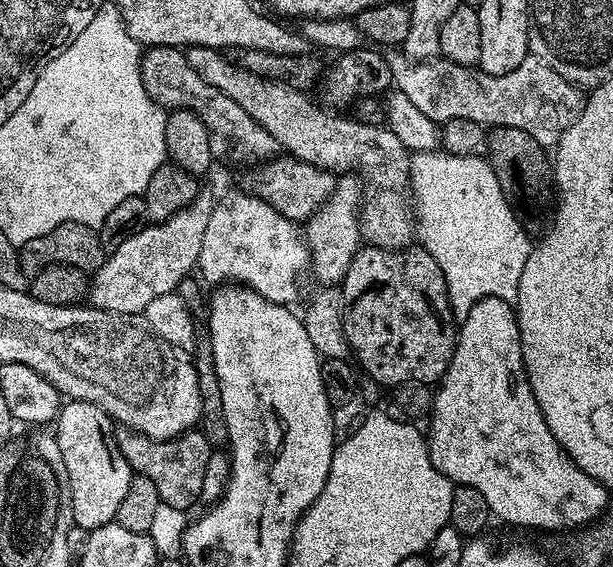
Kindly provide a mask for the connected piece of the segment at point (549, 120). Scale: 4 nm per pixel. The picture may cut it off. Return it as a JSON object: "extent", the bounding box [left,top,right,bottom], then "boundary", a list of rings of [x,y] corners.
{"extent":[386,50,586,149],"boundary":[[[392,50],[396,51],[387,52],[386,58],[390,65],[395,90],[410,97],[411,103],[438,125],[461,119],[474,121],[488,129],[513,127],[530,133],[534,141],[538,141],[546,149],[552,149],[562,137],[562,133],[566,133],[566,129],[570,129],[572,122],[580,116],[586,102],[585,96],[574,84],[566,81],[566,77],[562,77],[550,65],[546,65],[535,57],[524,59],[522,65],[518,65],[518,69],[510,69],[510,73],[488,75],[476,67],[463,67],[443,57],[437,57],[431,61],[413,61],[404,54],[403,50]]]}

